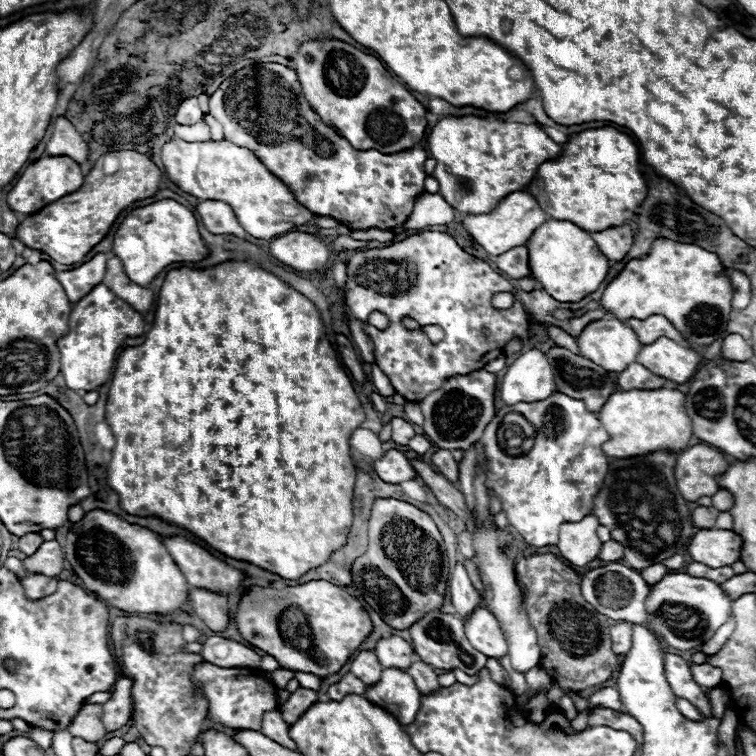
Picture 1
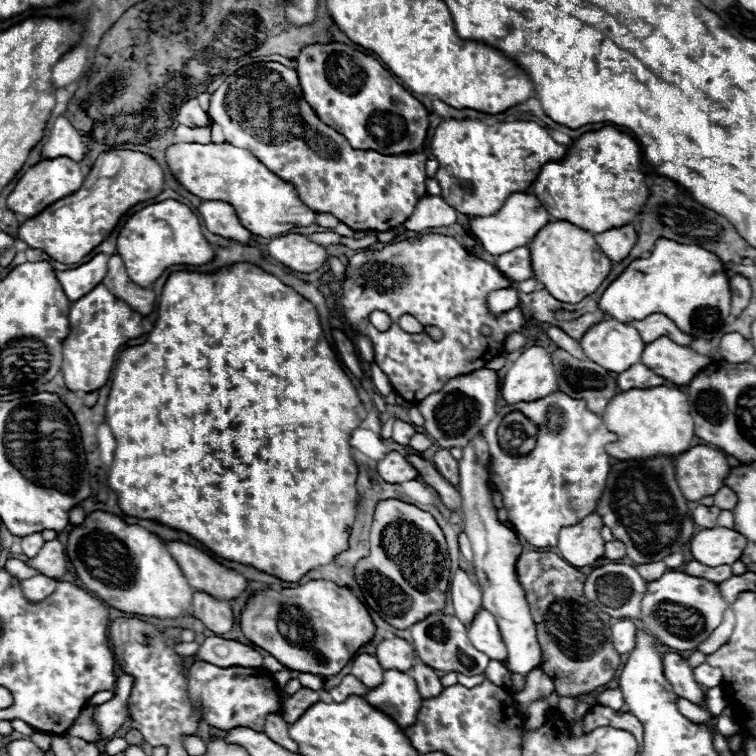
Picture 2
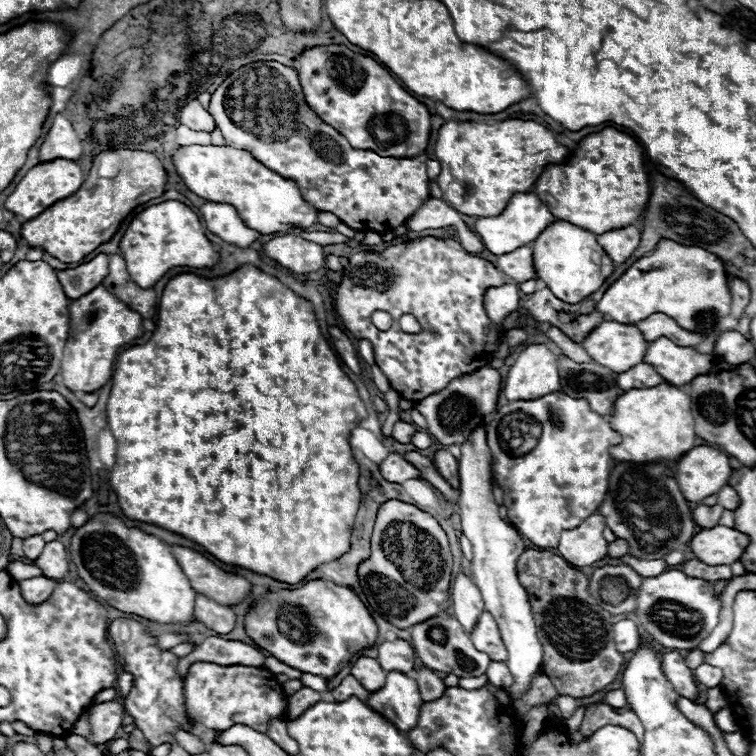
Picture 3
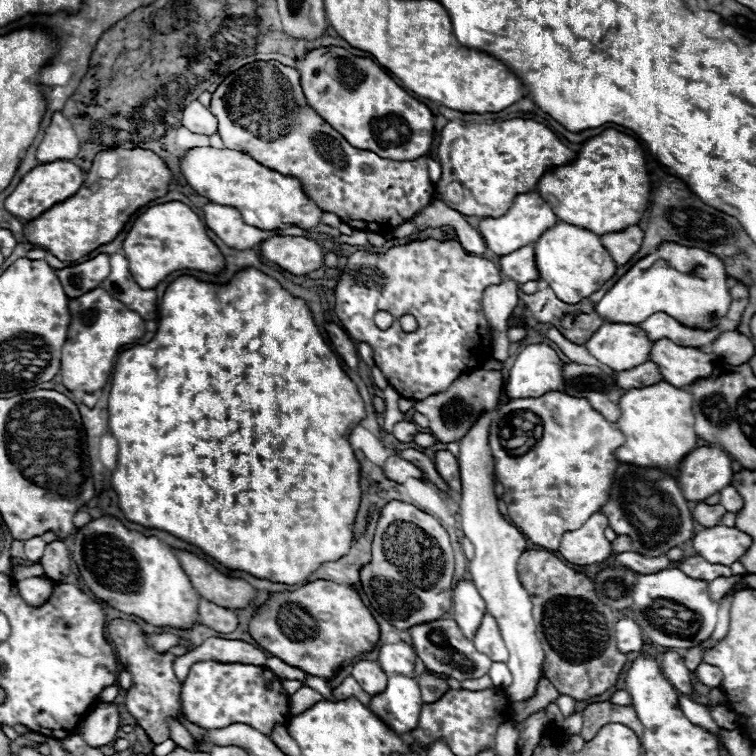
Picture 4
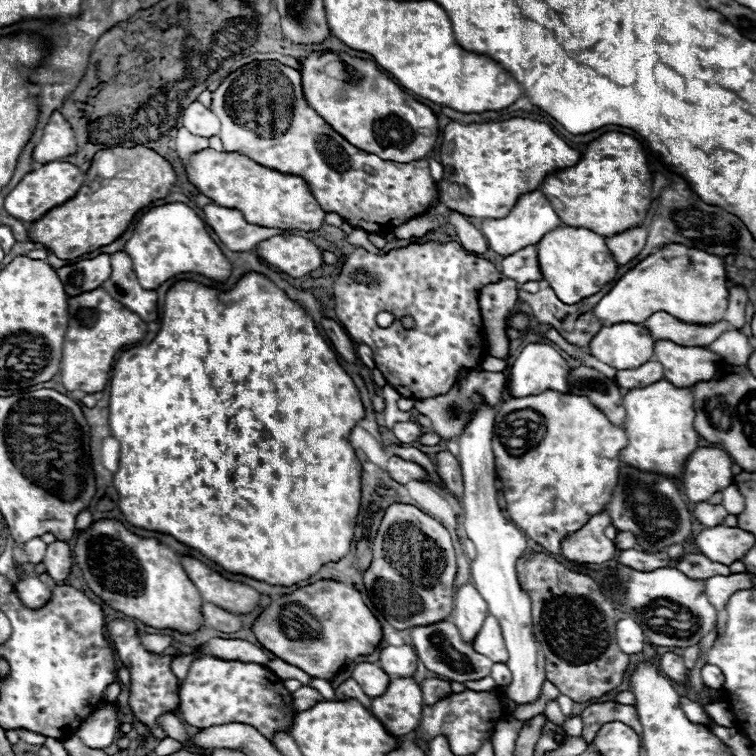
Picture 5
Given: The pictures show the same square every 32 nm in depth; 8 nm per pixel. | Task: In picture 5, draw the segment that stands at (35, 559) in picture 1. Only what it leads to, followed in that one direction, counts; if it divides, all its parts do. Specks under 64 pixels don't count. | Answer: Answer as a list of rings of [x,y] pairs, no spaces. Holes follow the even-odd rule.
[[[56,540],[46,546],[46,554],[42,564],[46,566],[46,574],[52,576],[56,582],[66,580],[72,568],[72,552],[66,542]]]

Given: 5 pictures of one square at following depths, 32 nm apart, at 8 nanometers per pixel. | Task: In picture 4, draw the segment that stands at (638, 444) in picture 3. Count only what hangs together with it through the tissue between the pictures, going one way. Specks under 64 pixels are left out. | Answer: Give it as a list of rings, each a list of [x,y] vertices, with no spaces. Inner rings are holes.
[[[660,382],[646,388],[632,388],[620,396],[620,418],[614,422],[624,434],[624,444],[614,450],[614,456],[620,462],[640,464],[644,468],[668,468],[676,474],[680,460],[696,448],[698,436],[694,434],[694,416],[692,416],[692,394],[676,388],[668,382]]]

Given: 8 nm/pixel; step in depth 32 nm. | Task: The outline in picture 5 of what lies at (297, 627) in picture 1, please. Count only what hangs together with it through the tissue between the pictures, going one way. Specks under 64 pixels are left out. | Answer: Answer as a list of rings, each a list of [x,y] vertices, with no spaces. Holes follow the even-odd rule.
[[[318,580],[304,588],[298,588],[292,594],[276,596],[272,602],[260,612],[260,616],[252,624],[252,632],[256,640],[280,660],[304,670],[310,676],[332,680],[344,666],[348,666],[354,658],[372,654],[382,640],[382,628],[370,608],[364,604],[362,594],[346,584],[334,580]]]

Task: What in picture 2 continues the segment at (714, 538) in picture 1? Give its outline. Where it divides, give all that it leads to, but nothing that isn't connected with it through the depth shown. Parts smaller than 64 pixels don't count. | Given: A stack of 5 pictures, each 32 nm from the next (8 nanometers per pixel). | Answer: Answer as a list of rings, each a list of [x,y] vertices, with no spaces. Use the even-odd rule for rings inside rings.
[[[704,528],[690,540],[692,556],[706,566],[724,566],[740,560],[744,536],[730,528]]]

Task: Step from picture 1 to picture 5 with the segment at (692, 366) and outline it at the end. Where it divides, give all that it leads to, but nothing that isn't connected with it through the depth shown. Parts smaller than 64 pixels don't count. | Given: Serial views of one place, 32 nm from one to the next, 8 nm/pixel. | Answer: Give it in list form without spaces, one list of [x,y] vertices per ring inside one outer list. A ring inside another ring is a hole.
[[[658,340],[654,344],[654,360],[664,368],[664,380],[676,388],[690,388],[714,376],[720,356],[700,346],[680,346],[670,340]]]

